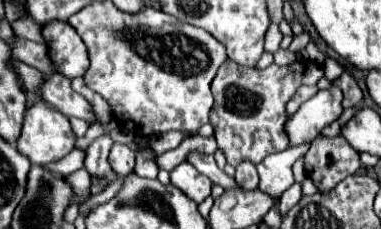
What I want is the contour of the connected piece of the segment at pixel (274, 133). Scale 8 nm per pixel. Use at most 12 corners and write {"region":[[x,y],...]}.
{"region":[[225,61],[209,121],[227,163],[289,147],[285,105],[321,65]]}

